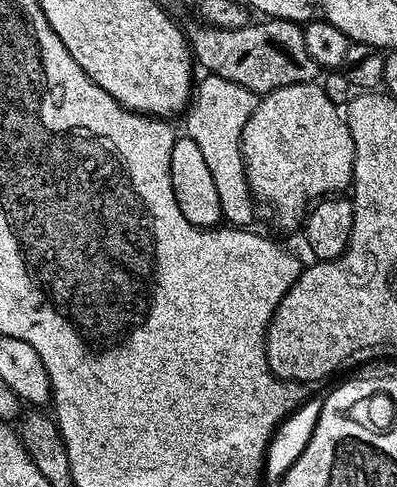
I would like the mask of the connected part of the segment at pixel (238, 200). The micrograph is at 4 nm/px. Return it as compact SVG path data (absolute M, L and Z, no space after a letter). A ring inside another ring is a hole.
M205 75L204 80L197 83L196 91L187 109L185 118L185 133L192 138L203 152L204 162L207 163L208 170L211 171L211 177L215 181L216 194L219 195L221 212L223 219L233 227L249 227L254 218L254 208L256 202L247 185L246 171L243 166L241 140L243 128L248 122L248 118L256 110L259 102L259 95L248 90L247 87L239 86L234 82L219 76Z

